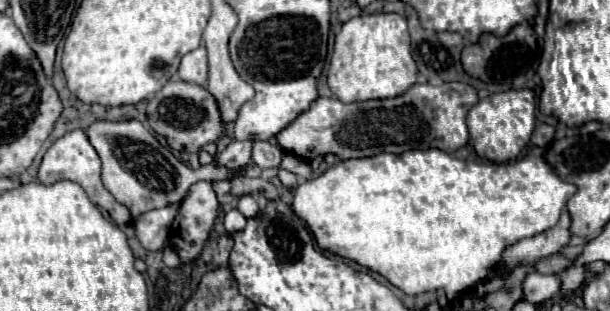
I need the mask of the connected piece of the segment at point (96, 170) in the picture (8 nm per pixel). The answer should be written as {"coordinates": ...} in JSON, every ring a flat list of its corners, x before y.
{"coordinates":[[76,129,76,131,70,131,66,133,64,137,60,137,44,155,42,163,40,163,40,169,38,169,38,179,40,183,44,185,52,185,56,181,62,181,62,179,68,179,68,181,74,181,78,185,82,185,82,189,88,193,90,201,100,207,100,209,106,209,108,215,118,223,118,225,128,225,130,223,130,211,120,205,102,185,100,181,100,157,96,153,96,149,90,145,88,141,88,135,84,129]]}

